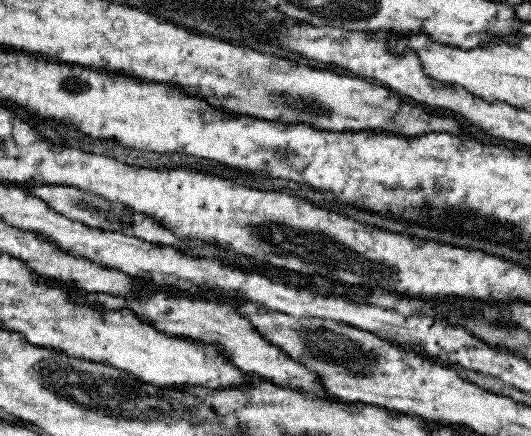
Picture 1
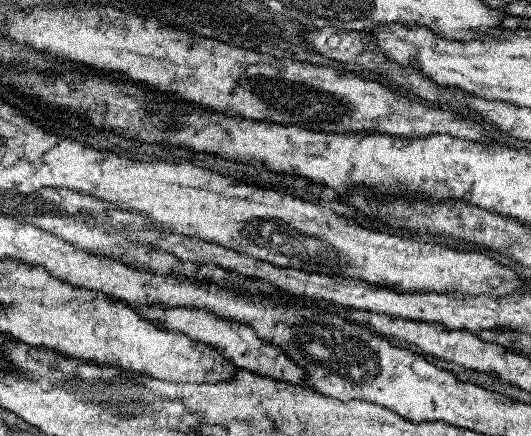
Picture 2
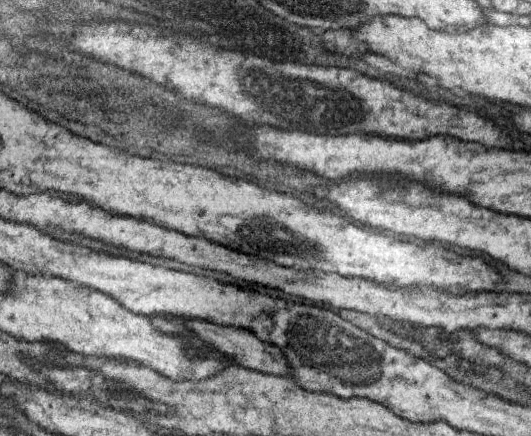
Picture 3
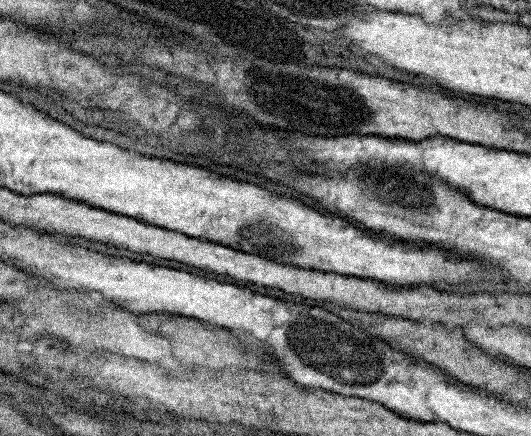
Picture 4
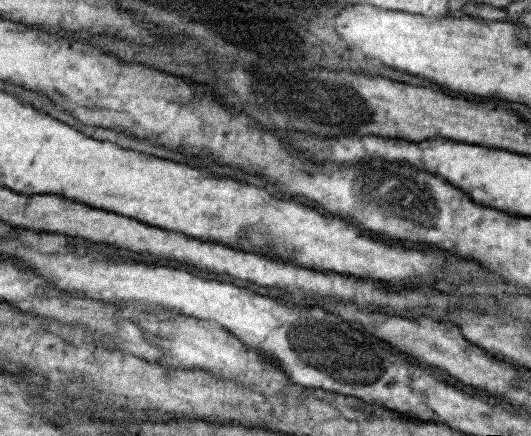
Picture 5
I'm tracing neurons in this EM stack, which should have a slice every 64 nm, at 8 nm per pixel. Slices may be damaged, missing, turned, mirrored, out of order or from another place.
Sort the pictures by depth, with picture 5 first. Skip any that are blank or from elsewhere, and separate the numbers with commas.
5, 4, 3, 2, 1

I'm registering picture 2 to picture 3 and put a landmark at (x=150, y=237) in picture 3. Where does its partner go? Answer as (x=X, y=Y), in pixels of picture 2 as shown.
(x=150, y=237)

